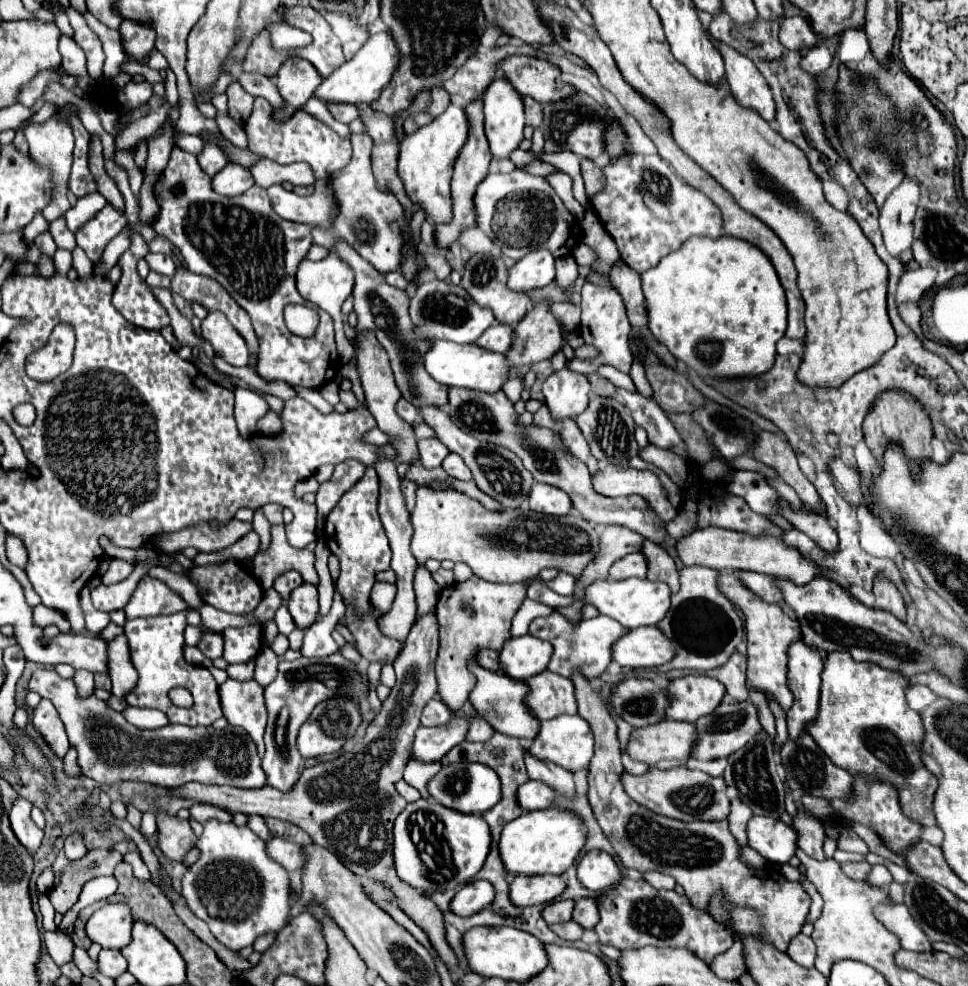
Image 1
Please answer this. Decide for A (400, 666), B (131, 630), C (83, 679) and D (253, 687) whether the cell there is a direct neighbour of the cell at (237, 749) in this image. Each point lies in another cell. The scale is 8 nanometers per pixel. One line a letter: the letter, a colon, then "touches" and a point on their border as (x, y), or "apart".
A: touches (218, 785)
B: touches (190, 725)
C: touches (78, 690)
D: touches (250, 736)

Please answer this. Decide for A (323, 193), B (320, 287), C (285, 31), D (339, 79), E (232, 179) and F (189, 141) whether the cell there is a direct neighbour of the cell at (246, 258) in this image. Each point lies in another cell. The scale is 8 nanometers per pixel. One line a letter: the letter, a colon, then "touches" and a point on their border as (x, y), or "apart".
A: touches (283, 217)
B: touches (296, 284)
C: apart
D: apart
E: touches (227, 195)
F: touches (187, 151)

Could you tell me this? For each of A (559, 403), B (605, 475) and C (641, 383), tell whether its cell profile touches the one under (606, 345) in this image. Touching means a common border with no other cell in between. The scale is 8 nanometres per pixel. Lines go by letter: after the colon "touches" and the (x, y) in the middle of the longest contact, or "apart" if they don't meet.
A: touches (576, 370)
B: apart
C: touches (630, 366)

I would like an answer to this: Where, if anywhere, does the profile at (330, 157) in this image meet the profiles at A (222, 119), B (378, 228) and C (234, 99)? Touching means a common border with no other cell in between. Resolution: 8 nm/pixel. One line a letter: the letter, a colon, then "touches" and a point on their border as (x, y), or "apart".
A: touches (245, 136)
B: touches (348, 161)
C: touches (251, 111)

